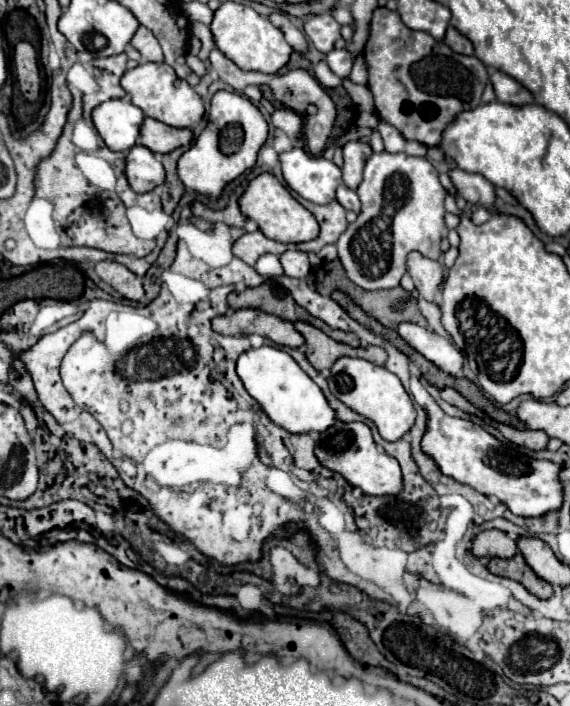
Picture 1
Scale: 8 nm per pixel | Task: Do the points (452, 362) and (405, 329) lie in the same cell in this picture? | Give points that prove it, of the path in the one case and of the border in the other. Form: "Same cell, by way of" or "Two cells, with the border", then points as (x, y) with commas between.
Same cell, by way of (429, 343)

